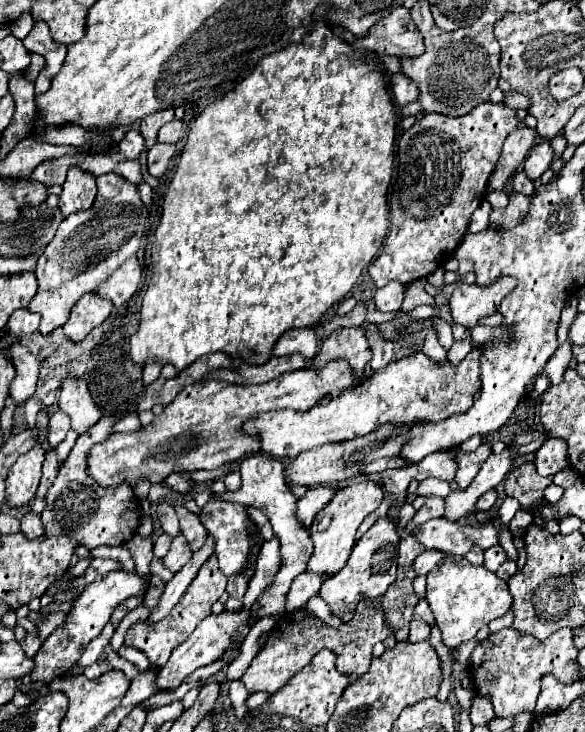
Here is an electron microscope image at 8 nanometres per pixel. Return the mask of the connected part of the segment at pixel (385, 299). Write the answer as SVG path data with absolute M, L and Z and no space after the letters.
M390 282L388 286L376 290L374 294L374 304L376 304L376 310L380 312L400 310L402 300L404 300L404 284L400 282Z

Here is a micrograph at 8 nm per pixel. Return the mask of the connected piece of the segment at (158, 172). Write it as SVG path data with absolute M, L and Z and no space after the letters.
M156 144L156 146L148 152L148 156L146 156L146 168L148 168L148 172L150 172L154 178L160 178L160 176L166 172L166 168L168 168L174 152L176 152L176 146Z

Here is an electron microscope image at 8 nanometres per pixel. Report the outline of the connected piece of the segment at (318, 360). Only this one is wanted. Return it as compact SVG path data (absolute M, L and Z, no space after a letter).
M348 328L348 330L338 330L334 332L330 338L320 342L320 352L318 356L312 360L314 368L324 368L324 364L344 358L354 374L358 378L354 380L362 380L364 378L364 366L366 362L370 362L372 358L372 350L368 346L368 340L362 332L362 328Z

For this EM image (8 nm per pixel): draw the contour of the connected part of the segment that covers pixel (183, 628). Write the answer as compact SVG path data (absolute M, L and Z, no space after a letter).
M210 556L204 562L204 566L200 568L198 576L186 588L184 596L180 598L176 608L172 608L172 612L160 624L152 624L152 626L148 626L146 622L134 624L126 632L124 644L142 650L150 658L152 666L164 666L168 662L168 656L172 654L172 650L178 648L196 630L200 620L204 620L206 616L212 614L212 604L222 596L224 590L226 590L226 576L220 572L216 556Z

